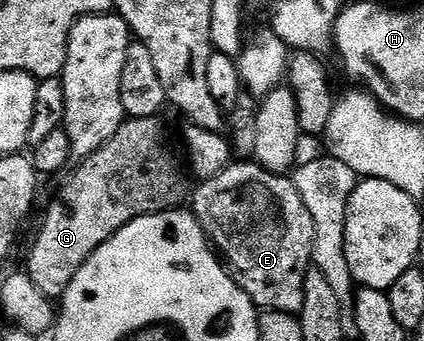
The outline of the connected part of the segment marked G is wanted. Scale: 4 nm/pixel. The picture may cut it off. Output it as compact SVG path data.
M155 116L126 119L125 123L119 126L115 138L111 138L102 148L84 157L78 163L81 165L68 173L69 181L58 190L57 200L50 202L49 209L37 228L37 237L29 248L27 273L43 295L48 298L64 296L75 274L79 274L83 262L87 262L87 258L91 258L91 254L95 254L95 250L99 250L103 242L110 240L135 218L150 216L156 212L171 212L182 207L185 176L177 165L176 154L169 152L169 132L163 121L164 119Z

